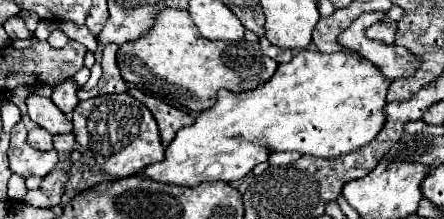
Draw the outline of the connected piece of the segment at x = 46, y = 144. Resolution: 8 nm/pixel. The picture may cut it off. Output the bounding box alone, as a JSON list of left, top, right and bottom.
[27,127,53,151]

